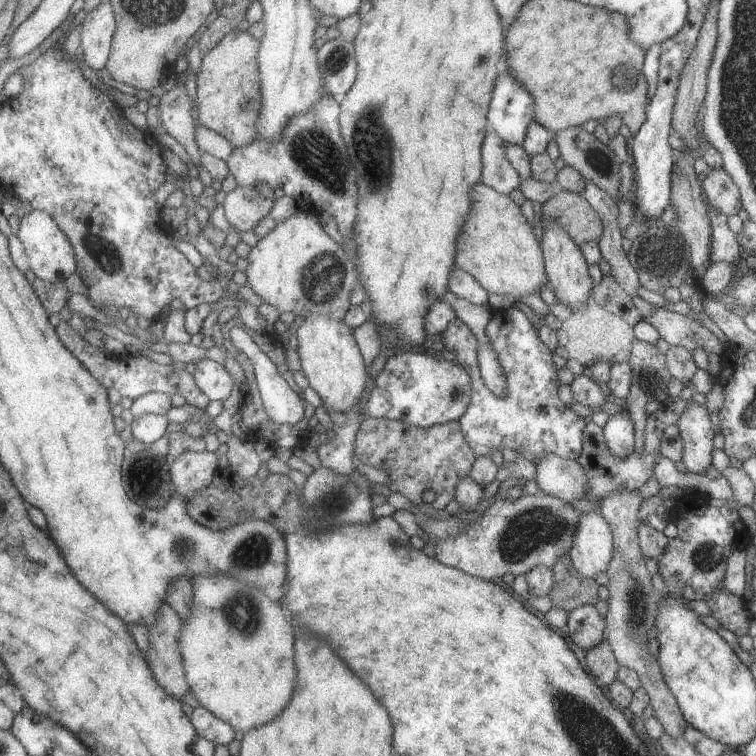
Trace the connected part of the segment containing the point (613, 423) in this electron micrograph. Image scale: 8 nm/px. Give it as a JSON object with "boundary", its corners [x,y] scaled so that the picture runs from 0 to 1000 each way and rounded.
{"boundary":[[[806,550],[796,573],[803,595],[813,604],[831,604],[837,599],[837,560],[832,550]]]}

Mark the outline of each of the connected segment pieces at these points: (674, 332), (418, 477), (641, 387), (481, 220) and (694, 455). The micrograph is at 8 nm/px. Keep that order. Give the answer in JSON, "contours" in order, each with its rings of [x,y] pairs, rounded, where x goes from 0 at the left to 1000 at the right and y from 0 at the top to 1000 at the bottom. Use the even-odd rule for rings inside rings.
{"contours":[[[[865,406],[866,410],[862,410],[851,423],[864,431],[873,447],[877,447],[885,456],[907,460],[911,466],[915,466],[919,460],[929,460],[935,468],[939,466],[950,471],[954,468],[958,456],[954,456],[951,450],[927,427],[917,425],[911,418],[876,406]]],[[[499,552],[483,553],[479,558],[471,579],[470,601],[474,611],[504,619],[513,626],[515,635],[511,640],[519,651],[528,651],[548,668],[567,661],[578,675],[591,672],[591,667],[603,659],[604,642],[612,631],[620,631],[631,604],[608,570],[606,557],[571,565],[550,565],[522,554]]],[[[839,448],[833,458],[833,519],[837,537],[851,537],[853,526],[873,532],[884,529],[882,505],[888,499],[878,468],[861,454]]],[[[636,241],[623,251],[623,278],[604,319],[602,354],[622,362],[646,388],[665,389],[681,398],[700,388],[712,389],[712,381],[718,374],[724,376],[717,331],[687,274],[672,258]]],[[[915,530],[903,541],[894,558],[902,583],[902,612],[910,624],[931,627],[940,615],[940,582],[948,573],[938,554],[938,546],[929,536]]]]}

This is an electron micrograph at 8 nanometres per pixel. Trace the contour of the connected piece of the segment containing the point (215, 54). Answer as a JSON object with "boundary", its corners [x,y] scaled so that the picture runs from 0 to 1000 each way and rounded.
{"boundary":[[[306,41],[271,71],[261,95],[265,161],[302,183],[311,196],[331,192],[341,183],[341,156],[347,149],[341,78],[345,60],[328,41]]]}

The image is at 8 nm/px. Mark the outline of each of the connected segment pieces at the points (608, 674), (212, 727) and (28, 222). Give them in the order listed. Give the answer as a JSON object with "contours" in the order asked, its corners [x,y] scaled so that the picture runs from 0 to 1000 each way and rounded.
{"contours":[[[[800,847],[775,862],[774,881],[779,886],[779,893],[798,909],[806,907],[808,902],[815,899],[815,892],[820,882]]],[[[269,933],[255,939],[253,951],[259,960],[262,971],[278,979],[284,987],[306,984],[311,979],[311,974],[313,974],[312,963],[308,963],[302,955],[287,950]]],[[[44,276],[34,282],[22,312],[33,328],[38,354],[49,366],[69,374],[83,374],[97,360],[103,360],[104,351],[95,316],[62,279]]]]}

